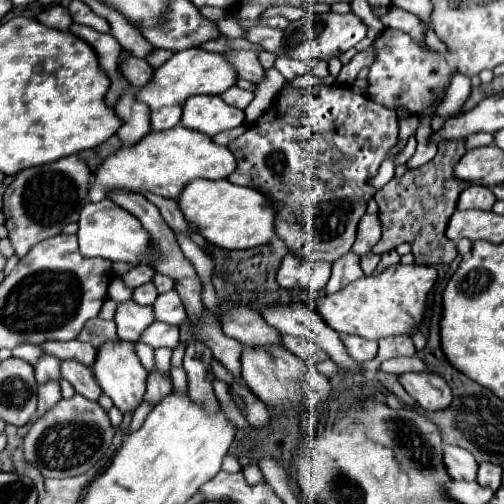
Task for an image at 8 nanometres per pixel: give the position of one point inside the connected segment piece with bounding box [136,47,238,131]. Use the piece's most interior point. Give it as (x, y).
(193, 71)

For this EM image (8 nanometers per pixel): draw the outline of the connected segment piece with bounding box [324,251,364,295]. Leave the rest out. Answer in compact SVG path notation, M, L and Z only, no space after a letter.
M352 251L348 255L344 255L342 259L338 259L332 265L332 277L326 285L326 295L334 295L336 291L344 289L348 283L354 283L356 279L364 277L360 265L358 265L358 255L354 255Z

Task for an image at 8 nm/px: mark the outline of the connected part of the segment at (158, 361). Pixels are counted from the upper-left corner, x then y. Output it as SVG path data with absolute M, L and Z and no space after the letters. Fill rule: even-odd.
M167 347L158 348L154 352L156 368L166 376L170 376L172 353L173 350Z

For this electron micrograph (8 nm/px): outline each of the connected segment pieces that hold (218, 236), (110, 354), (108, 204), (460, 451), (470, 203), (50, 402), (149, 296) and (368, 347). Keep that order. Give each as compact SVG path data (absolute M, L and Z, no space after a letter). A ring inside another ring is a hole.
M196 179L182 189L178 205L192 229L216 247L250 249L264 245L274 237L274 209L270 207L270 201L252 187L240 187L226 179Z
M114 341L114 343L102 345L98 349L98 357L96 357L96 363L92 365L92 371L94 371L94 377L96 377L98 385L102 387L104 395L108 395L114 401L114 407L118 407L122 413L130 413L142 403L148 373L142 367L142 363L138 361L132 343Z
M104 199L100 203L86 203L80 211L78 219L78 243L80 253L84 257L102 257L110 261L124 261L124 263L144 263L152 251L150 249L150 235L142 229L142 223L112 199Z
M456 445L444 447L444 465L454 481L474 481L476 479L476 459L464 449Z
M470 185L460 193L456 209L484 209L484 211L490 211L494 201L496 201L496 197L492 195L492 191L488 187Z
M48 381L38 387L38 417L44 415L50 407L54 407L62 399L60 395L60 385L58 381Z
M146 283L144 287L136 287L134 289L134 301L138 305L152 305L158 297L158 291L154 287L154 283Z
M340 335L340 339L344 341L344 345L348 347L348 353L360 361L372 361L378 355L378 343L376 341L368 341L368 339L360 339L358 335Z

